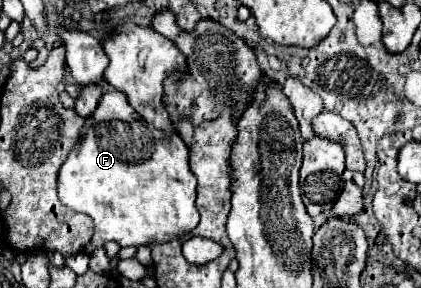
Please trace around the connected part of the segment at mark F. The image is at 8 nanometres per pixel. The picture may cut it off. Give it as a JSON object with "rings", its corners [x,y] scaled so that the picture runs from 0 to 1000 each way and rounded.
{"rings":[[[261,316],[261,323],[242,330],[223,399],[204,413],[204,427],[195,441],[195,490],[190,490],[185,517],[162,538],[162,552],[152,559],[152,573],[143,587],[143,608],[138,608],[138,684],[171,733],[204,740],[204,747],[214,747],[223,760],[228,809],[223,809],[219,837],[204,858],[209,878],[219,878],[223,865],[242,858],[252,837],[276,837],[285,858],[333,858],[333,851],[361,851],[361,844],[399,844],[409,830],[432,823],[437,809],[456,802],[470,781],[470,767],[475,767],[475,747],[470,747],[470,726],[466,726],[466,705],[461,705],[466,698],[466,615],[461,615],[461,601],[451,594],[451,573],[447,573],[447,510],[437,503],[437,490],[428,483],[428,469],[418,455],[380,455],[371,441],[356,441],[337,413],[328,413],[323,385],[309,372],[299,330],[290,330],[285,316]]]}

